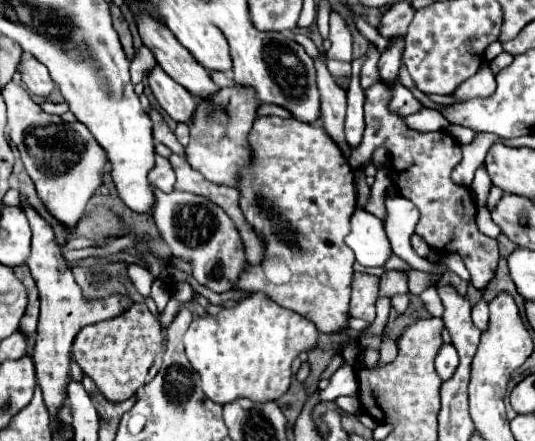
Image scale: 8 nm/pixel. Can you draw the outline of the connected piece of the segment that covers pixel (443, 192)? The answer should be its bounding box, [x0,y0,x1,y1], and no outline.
[351,83,499,291]

